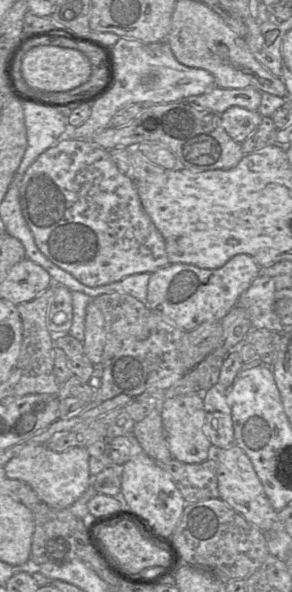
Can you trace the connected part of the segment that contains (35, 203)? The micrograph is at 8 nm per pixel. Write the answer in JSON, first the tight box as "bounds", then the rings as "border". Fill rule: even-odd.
{"bounds":[18,138,170,286],"border":[[[61,138],[28,167],[18,189],[23,217],[39,250],[86,286],[102,286],[138,273],[152,274],[170,264],[165,239],[144,210],[136,182],[119,171],[108,150],[90,140]]]}

